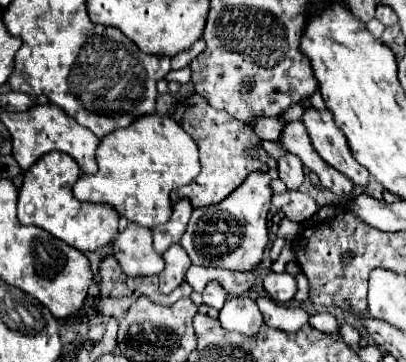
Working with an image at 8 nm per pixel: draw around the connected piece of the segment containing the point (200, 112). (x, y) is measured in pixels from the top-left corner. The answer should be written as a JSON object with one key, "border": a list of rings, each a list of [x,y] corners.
{"border":[[[193,95],[183,99],[177,105],[175,119],[179,125],[185,123],[185,131],[195,139],[199,151],[201,151],[201,173],[195,177],[195,181],[187,183],[185,187],[179,187],[171,191],[171,199],[177,201],[181,197],[187,197],[193,207],[207,207],[207,205],[217,205],[223,201],[229,193],[233,193],[249,173],[267,169],[267,155],[261,153],[257,157],[249,157],[245,151],[253,149],[261,139],[253,133],[251,125],[243,125],[241,121],[235,121],[229,113],[223,113],[219,109],[213,109],[203,101],[203,97]]]}

